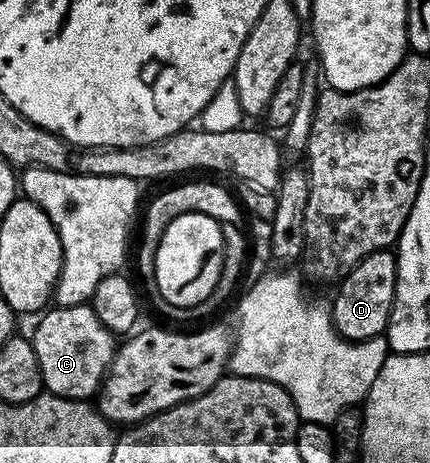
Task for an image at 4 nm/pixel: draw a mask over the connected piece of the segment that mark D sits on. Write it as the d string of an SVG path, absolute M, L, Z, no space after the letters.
M390 249L373 251L361 259L337 284L338 296L332 302L334 329L355 343L371 339L385 332L390 324L390 310L394 308L394 294L398 284L398 260Z

